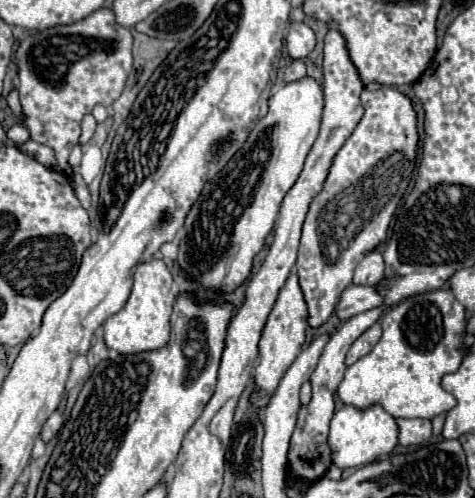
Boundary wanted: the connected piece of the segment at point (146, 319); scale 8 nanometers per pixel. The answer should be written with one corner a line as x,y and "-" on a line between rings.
152,258
142,262
134,272
134,286
128,302
120,312
102,324
106,346
118,354
138,354
164,348
170,336
170,314
176,302
176,296
172,294
172,282
172,274
162,260

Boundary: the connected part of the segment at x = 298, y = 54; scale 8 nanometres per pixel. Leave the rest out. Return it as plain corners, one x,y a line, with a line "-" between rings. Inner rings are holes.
292,22
288,26
286,44
288,44
288,54
294,60
304,60
310,56
310,52
316,46
316,34
304,22

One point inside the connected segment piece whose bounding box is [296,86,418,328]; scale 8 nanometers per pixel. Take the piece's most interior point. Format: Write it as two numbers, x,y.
350,217

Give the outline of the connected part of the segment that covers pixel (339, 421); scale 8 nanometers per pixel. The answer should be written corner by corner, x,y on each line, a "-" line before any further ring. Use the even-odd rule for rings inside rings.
372,404
368,408
344,406
332,418
328,442
332,448
334,464
340,468
356,468
370,462
384,462
398,446
398,424
396,418
390,416
380,404

